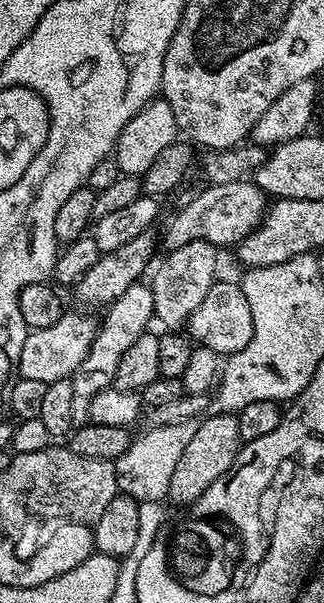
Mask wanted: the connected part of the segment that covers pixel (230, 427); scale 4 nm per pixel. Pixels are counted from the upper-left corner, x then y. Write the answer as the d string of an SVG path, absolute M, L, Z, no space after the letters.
M225 413L201 418L196 424L194 437L186 441L186 449L170 477L168 499L190 505L195 499L202 497L202 493L206 493L206 489L210 489L210 485L214 485L214 481L218 481L218 477L222 477L222 473L230 469L230 465L234 465L241 446L238 418L235 414Z

